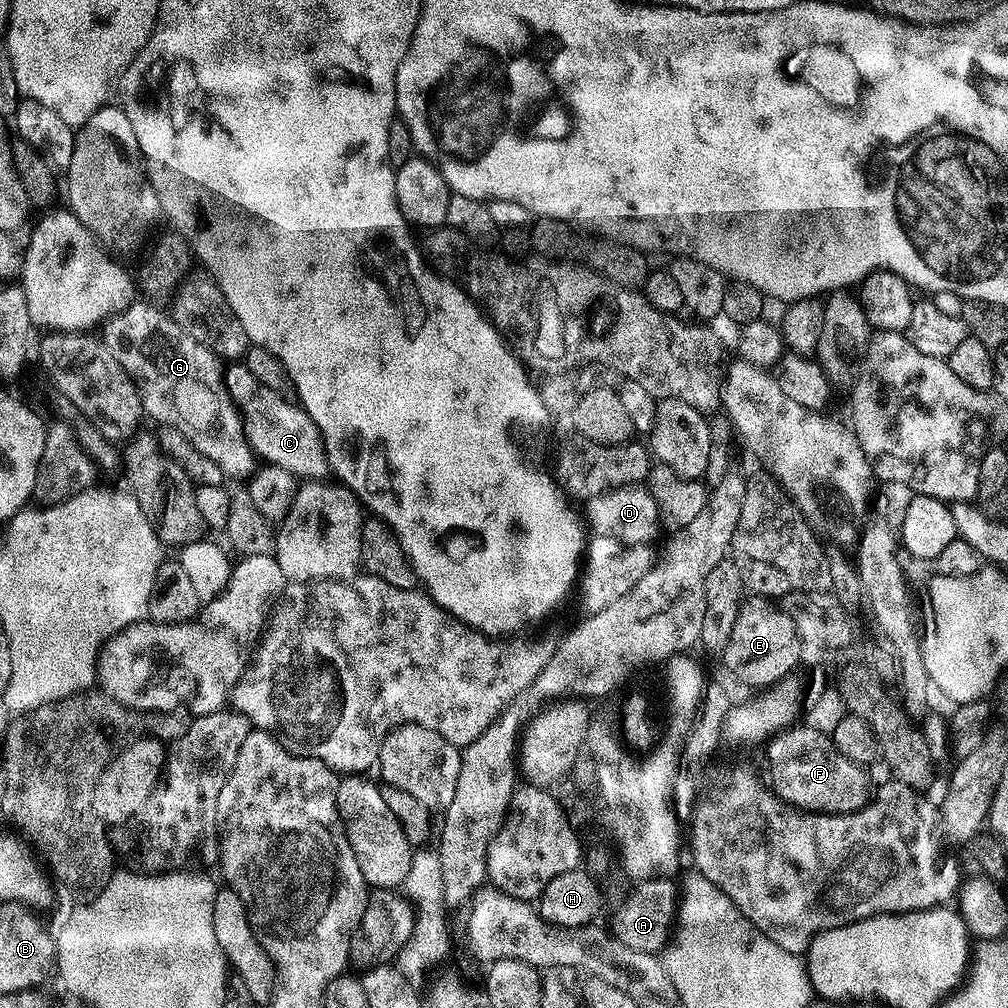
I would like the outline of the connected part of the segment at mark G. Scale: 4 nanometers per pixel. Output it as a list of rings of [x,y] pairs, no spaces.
[[[133,302],[129,308],[107,321],[102,328],[102,339],[110,354],[114,354],[118,362],[122,362],[122,370],[126,370],[126,374],[136,384],[145,417],[149,421],[157,420],[157,425],[176,428],[186,434],[194,450],[213,460],[224,471],[225,477],[251,477],[257,471],[258,457],[248,445],[248,438],[244,434],[244,421],[238,415],[238,407],[232,400],[226,383],[226,368],[220,357],[202,346],[202,342],[194,342],[194,338],[182,331],[165,309],[163,312],[162,309],[155,308],[152,305],[155,303],[152,302],[140,303]]]

